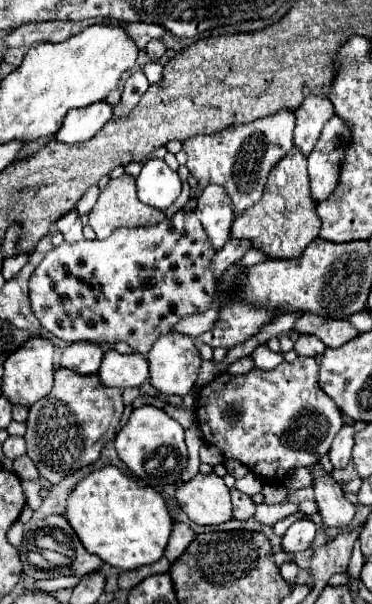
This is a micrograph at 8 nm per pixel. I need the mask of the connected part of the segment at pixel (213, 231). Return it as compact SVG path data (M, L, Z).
M208 184L206 190L202 190L202 194L198 196L198 204L194 212L198 214L202 228L208 234L210 248L220 250L230 238L230 226L234 222L234 214L232 214L230 198L226 198L226 190Z

